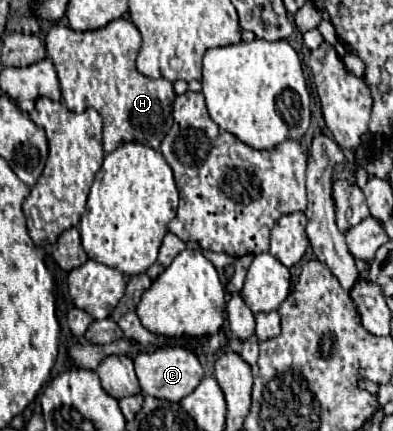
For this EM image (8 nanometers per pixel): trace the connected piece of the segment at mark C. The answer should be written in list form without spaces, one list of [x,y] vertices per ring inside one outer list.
[[[159,347],[151,353],[135,355],[133,361],[135,361],[135,373],[141,383],[141,391],[157,399],[181,401],[183,397],[193,393],[199,381],[203,379],[203,367],[197,355],[193,351],[187,351],[185,347]]]

